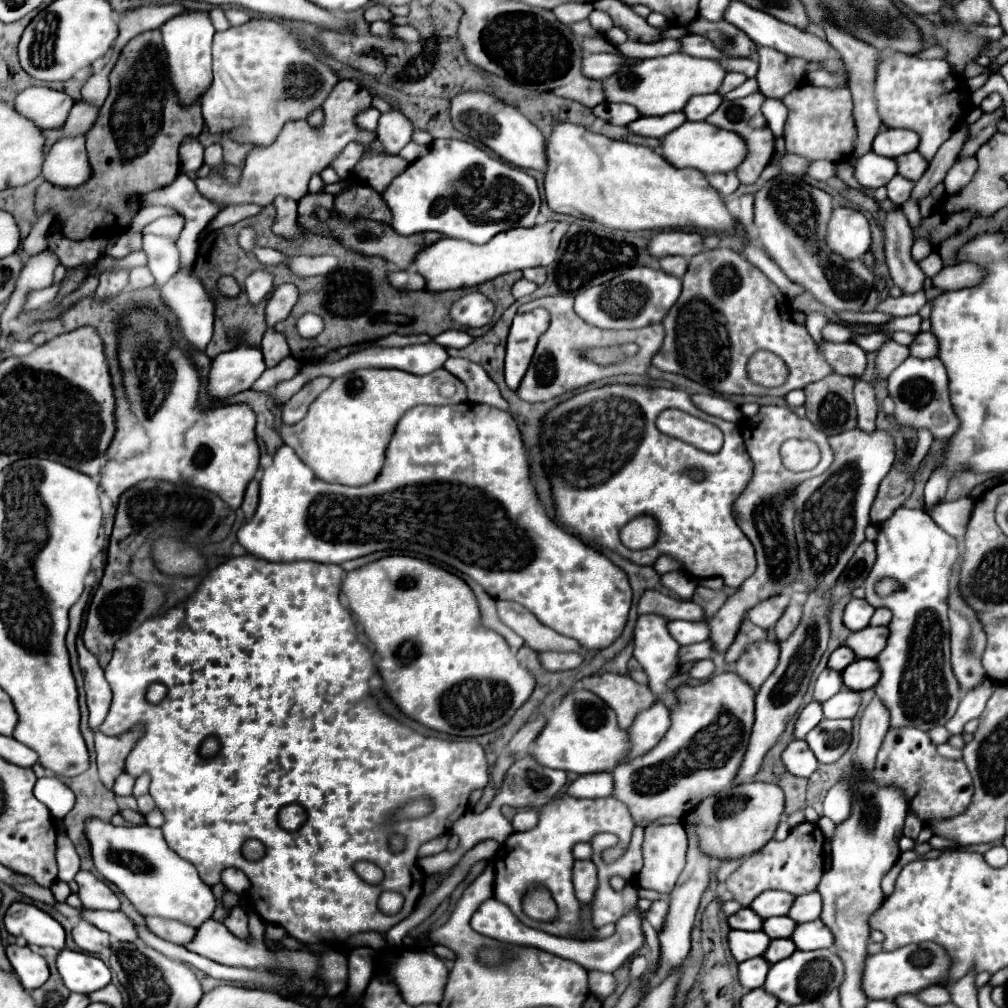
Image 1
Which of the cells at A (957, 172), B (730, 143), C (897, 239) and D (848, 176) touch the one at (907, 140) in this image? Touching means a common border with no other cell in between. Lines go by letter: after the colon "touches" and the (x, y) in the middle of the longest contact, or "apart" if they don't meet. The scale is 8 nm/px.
A: apart
B: apart
C: apart
D: apart

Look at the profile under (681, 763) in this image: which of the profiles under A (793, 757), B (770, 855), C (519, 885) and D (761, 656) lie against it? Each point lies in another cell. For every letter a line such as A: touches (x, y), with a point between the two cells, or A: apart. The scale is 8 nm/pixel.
A: apart
B: apart
C: touches (626, 808)
D: touches (744, 681)

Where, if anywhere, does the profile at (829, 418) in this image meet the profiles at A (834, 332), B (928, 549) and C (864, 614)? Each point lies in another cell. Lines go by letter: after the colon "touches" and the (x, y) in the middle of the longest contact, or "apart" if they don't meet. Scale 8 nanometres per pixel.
A: apart
B: apart
C: apart

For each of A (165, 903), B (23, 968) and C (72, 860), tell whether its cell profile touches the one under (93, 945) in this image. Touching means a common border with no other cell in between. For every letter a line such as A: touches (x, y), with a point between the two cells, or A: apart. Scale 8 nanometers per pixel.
A: apart
B: apart
C: apart

